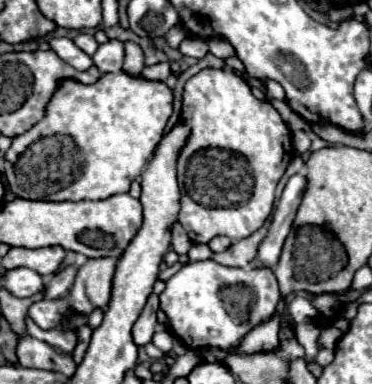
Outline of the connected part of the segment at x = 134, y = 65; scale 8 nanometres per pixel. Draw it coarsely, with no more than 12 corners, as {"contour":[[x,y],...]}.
{"contour":[[132,41],[126,45],[124,73],[138,77],[144,53]]}

